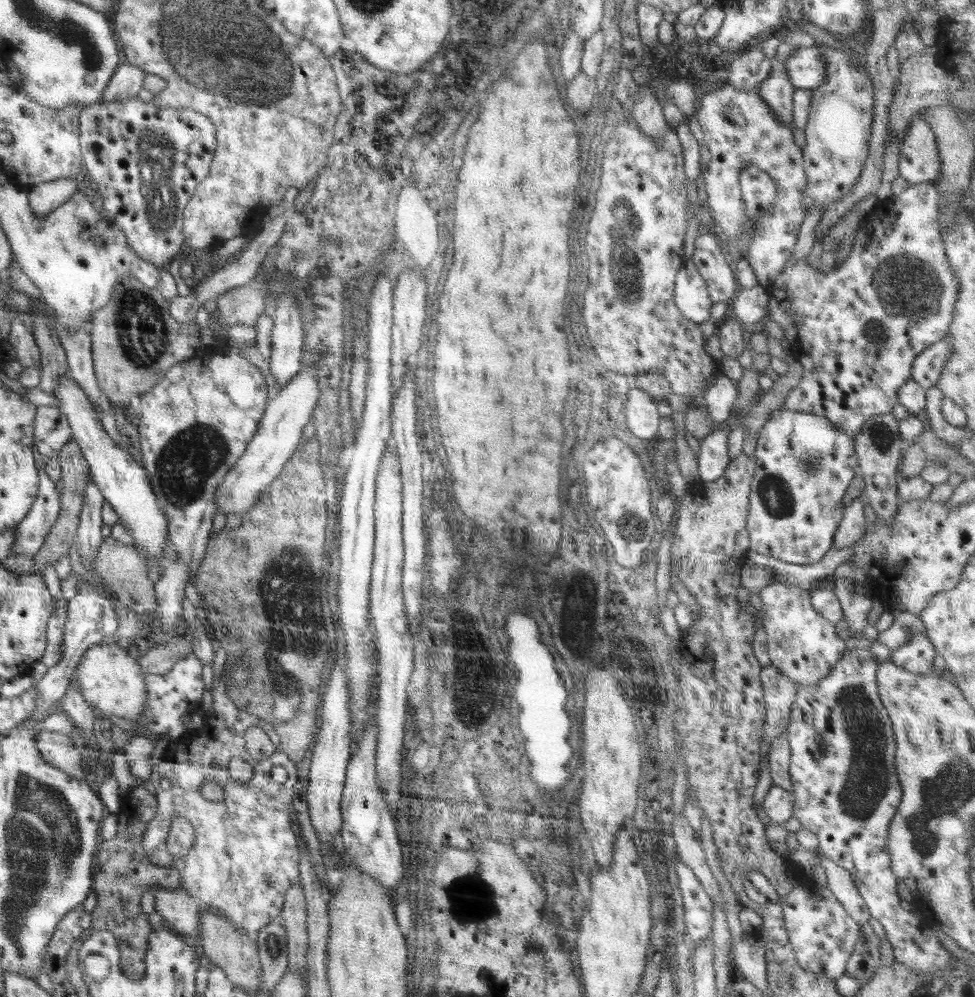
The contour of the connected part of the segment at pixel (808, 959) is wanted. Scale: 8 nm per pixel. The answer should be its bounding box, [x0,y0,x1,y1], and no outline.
[781,886,861,981]

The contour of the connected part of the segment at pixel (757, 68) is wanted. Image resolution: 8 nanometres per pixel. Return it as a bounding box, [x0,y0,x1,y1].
[728,47,771,90]

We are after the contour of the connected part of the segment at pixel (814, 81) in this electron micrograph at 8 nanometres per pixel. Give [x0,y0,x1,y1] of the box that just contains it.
[785,45,827,90]

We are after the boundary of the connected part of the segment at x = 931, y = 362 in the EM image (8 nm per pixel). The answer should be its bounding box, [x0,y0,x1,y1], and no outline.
[910,336,954,390]

